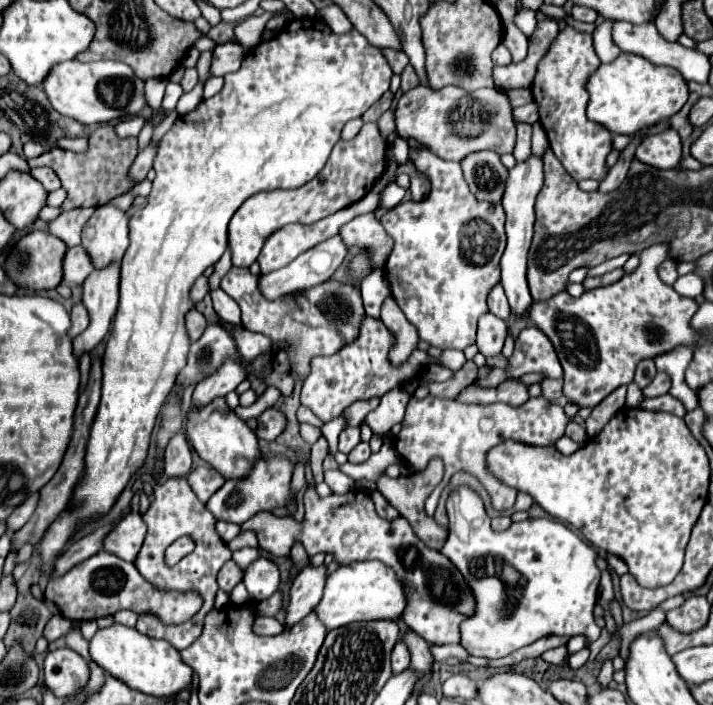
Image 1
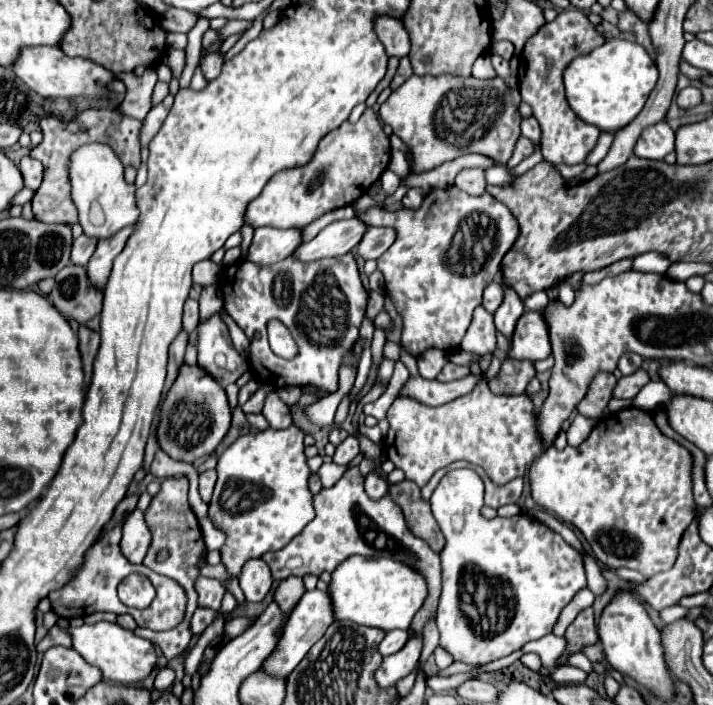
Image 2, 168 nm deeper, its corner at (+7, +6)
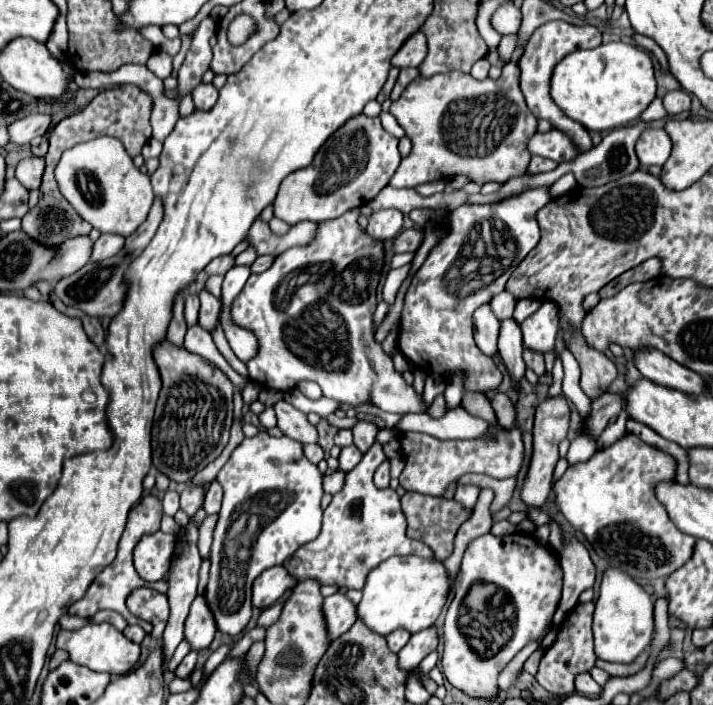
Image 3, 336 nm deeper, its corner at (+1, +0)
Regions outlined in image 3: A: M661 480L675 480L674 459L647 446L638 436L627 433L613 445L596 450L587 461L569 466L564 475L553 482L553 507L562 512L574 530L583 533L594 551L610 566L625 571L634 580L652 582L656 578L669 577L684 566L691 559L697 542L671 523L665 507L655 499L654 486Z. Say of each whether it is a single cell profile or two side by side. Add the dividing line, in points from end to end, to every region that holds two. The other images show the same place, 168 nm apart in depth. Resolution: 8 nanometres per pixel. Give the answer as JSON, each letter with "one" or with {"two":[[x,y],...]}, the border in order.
{"A":"one"}

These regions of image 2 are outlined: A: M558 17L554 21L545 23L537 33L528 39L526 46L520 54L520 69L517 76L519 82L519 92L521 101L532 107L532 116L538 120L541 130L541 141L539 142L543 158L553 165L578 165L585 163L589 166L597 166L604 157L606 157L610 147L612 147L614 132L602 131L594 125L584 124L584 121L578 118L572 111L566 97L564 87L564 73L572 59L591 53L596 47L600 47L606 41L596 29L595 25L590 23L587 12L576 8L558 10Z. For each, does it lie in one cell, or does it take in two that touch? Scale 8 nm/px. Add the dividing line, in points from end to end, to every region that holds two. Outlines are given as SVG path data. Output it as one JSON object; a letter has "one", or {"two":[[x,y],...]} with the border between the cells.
{"A":{"two":[[601,132],[595,145],[585,158],[585,162]]}}

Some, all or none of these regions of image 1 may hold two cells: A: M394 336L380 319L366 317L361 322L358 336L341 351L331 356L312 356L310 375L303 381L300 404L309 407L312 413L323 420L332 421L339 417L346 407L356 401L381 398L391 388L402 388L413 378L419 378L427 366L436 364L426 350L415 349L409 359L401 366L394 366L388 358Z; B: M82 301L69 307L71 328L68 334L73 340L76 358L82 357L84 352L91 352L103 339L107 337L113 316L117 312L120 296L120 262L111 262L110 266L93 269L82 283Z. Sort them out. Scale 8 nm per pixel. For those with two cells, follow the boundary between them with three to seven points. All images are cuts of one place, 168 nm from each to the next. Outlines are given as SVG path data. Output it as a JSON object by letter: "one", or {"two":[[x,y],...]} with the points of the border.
{"A":"one","B":{"two":[[82,301],[81,304],[88,313],[88,325],[72,339]]}}

